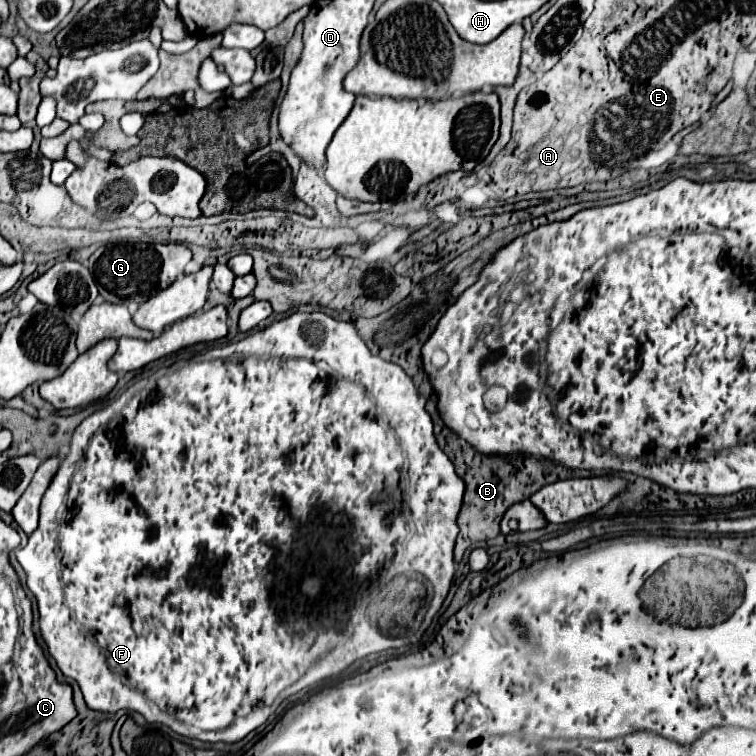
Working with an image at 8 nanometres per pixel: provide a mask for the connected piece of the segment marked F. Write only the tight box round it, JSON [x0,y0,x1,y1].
[15,313,465,743]

